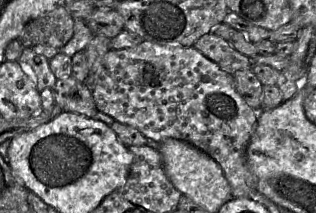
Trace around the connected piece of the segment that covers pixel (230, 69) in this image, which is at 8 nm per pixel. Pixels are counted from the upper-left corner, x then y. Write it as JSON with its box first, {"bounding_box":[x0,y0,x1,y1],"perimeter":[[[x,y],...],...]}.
{"bounding_box":[193,33,252,75],"perimeter":[[[213,33],[201,36],[193,47],[229,75],[233,75],[240,70],[249,69],[252,66],[251,59],[238,52],[227,41]]]}

